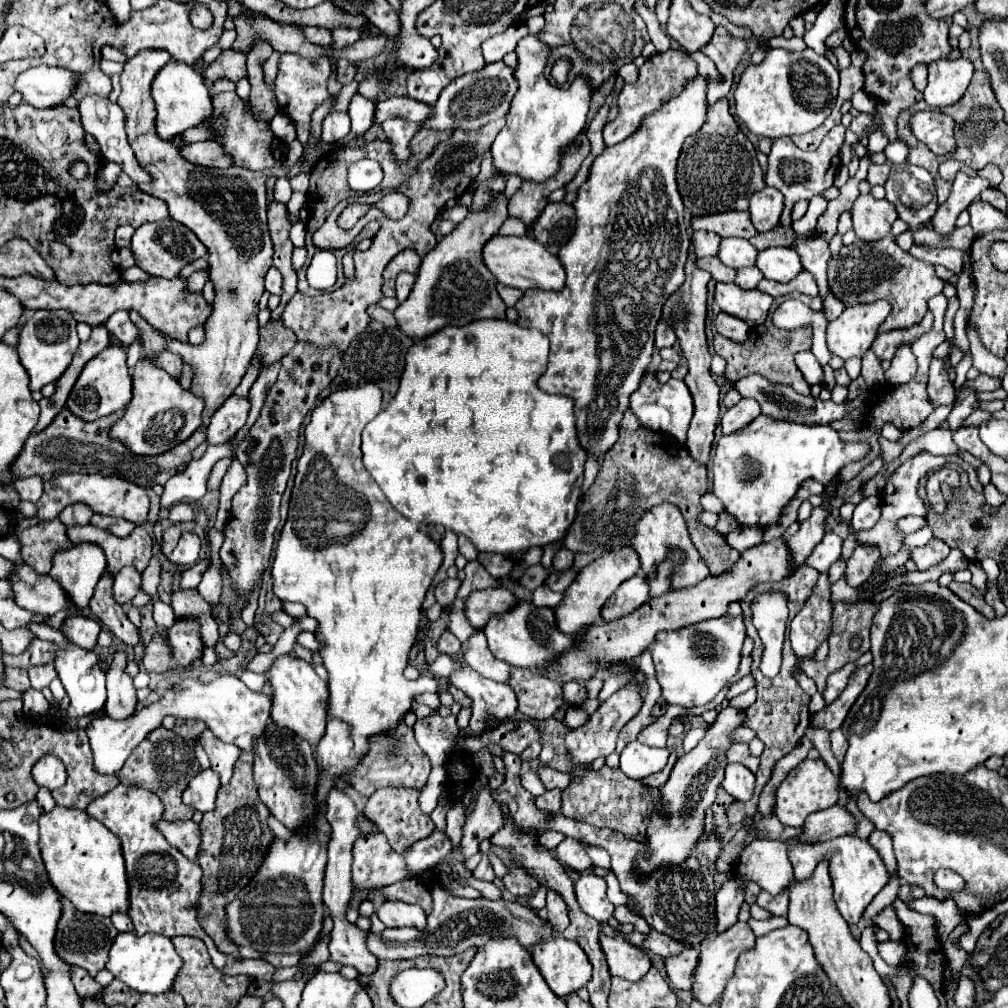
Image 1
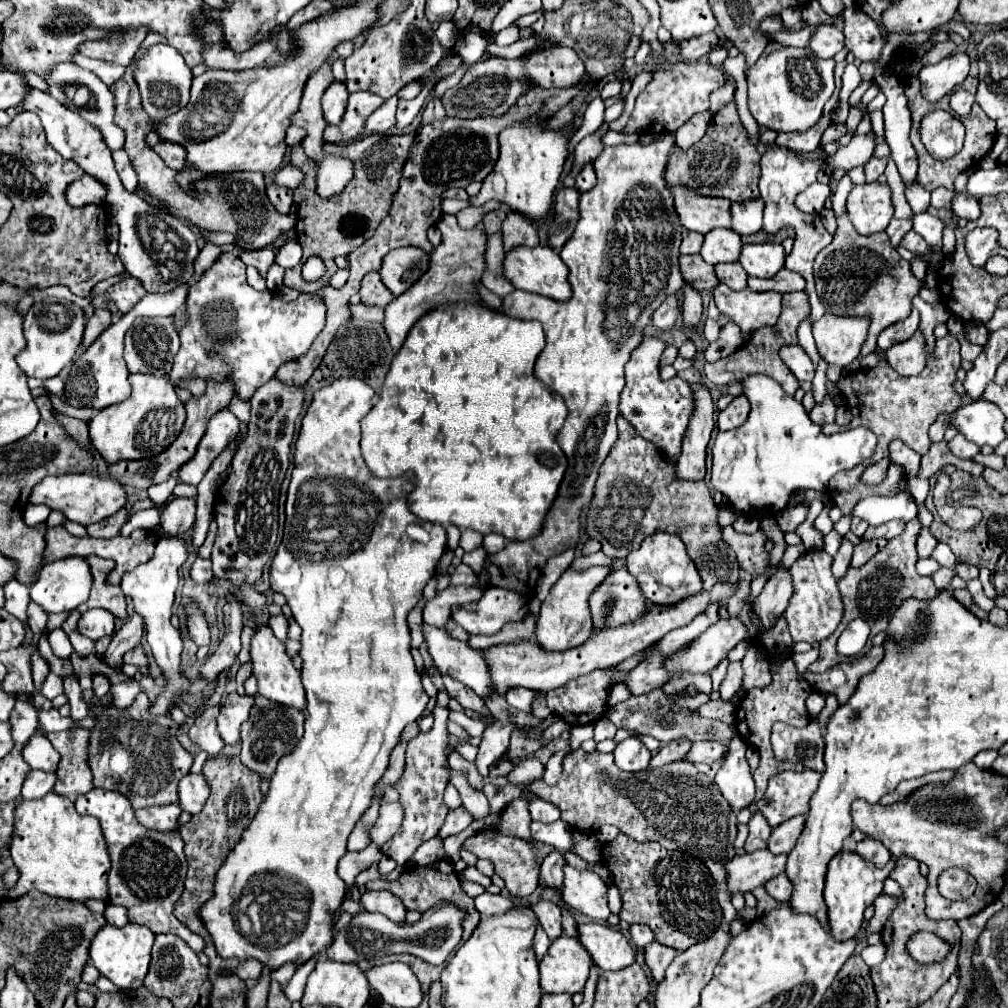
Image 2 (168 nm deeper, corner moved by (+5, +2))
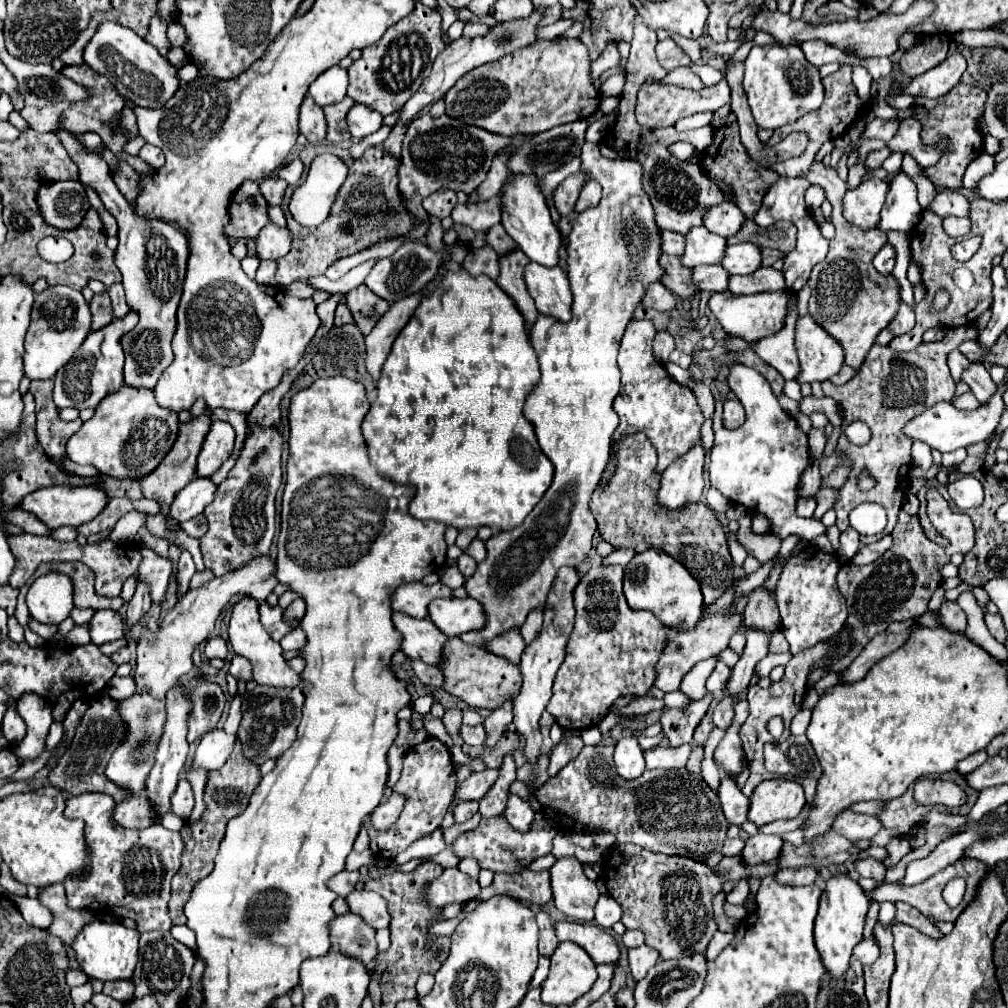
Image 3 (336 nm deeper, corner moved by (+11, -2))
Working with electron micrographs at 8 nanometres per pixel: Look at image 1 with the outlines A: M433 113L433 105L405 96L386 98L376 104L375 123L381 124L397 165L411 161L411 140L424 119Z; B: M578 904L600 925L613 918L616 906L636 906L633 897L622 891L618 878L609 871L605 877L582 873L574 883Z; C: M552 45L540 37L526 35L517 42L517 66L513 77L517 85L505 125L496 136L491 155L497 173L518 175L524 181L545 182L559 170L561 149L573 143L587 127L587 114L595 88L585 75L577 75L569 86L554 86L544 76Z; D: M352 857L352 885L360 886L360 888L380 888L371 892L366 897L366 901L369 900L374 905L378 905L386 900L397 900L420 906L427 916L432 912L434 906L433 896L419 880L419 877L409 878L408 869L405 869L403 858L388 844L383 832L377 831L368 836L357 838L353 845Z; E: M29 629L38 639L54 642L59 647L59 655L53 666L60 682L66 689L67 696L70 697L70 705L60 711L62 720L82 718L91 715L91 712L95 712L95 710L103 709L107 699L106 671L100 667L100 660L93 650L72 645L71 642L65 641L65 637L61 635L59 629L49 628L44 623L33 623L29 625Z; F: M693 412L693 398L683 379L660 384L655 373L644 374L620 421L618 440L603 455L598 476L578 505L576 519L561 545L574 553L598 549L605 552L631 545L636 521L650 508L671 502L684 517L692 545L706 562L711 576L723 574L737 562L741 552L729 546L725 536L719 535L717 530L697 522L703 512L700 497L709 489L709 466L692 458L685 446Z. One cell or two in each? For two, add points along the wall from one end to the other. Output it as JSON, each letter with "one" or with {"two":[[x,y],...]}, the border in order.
{"A":{"two":[[380,123],[388,118],[399,117],[415,121],[419,124]]},"B":{"two":[[605,877],[606,897],[615,906]]},"C":"one","D":{"two":[[408,878],[395,881],[380,888]]},"E":"one","F":{"two":[[629,408],[642,424],[653,431],[669,433],[684,443]]}}

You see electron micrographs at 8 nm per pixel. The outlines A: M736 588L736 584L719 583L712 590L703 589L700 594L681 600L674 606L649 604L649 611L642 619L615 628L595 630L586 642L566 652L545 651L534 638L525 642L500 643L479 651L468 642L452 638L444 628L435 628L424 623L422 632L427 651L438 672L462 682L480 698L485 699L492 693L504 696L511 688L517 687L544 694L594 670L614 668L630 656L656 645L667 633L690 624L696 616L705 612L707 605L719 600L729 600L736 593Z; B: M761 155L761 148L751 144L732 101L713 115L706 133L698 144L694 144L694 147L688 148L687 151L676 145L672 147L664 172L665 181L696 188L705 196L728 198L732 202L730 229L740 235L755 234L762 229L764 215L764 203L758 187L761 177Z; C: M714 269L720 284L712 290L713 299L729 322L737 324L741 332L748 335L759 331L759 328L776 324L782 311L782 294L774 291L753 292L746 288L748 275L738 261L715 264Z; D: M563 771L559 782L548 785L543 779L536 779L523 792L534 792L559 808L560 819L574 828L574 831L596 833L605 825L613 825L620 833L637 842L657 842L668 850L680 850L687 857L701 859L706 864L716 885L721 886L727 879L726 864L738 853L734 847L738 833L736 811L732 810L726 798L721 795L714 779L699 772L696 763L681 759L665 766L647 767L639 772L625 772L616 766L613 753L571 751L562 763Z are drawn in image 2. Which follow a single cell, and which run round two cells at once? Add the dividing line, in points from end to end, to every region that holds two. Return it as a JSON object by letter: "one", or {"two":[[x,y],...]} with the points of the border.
{"A":{"two":[[482,651],[481,654],[487,667],[492,692]]},"B":{"two":[[759,198],[734,201],[732,203]]},"C":{"two":[[720,283],[726,284],[733,290],[745,287]]},"D":"one"}

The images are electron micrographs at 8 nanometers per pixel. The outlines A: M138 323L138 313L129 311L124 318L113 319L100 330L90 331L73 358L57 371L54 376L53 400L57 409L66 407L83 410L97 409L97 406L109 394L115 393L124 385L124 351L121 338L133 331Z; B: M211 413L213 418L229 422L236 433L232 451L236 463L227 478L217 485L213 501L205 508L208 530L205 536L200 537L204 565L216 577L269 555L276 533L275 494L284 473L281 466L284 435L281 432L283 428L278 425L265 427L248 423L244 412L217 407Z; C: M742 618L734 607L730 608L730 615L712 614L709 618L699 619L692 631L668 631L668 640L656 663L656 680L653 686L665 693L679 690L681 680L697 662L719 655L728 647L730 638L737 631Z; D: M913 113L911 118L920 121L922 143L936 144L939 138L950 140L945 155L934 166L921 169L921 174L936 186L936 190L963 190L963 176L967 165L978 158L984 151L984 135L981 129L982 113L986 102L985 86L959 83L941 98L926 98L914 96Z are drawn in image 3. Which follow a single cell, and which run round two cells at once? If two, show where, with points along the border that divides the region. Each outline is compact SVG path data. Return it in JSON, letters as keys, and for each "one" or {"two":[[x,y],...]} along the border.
{"A":"one","B":{"two":[[248,423],[247,435],[237,457]]},"C":"one","D":"one"}

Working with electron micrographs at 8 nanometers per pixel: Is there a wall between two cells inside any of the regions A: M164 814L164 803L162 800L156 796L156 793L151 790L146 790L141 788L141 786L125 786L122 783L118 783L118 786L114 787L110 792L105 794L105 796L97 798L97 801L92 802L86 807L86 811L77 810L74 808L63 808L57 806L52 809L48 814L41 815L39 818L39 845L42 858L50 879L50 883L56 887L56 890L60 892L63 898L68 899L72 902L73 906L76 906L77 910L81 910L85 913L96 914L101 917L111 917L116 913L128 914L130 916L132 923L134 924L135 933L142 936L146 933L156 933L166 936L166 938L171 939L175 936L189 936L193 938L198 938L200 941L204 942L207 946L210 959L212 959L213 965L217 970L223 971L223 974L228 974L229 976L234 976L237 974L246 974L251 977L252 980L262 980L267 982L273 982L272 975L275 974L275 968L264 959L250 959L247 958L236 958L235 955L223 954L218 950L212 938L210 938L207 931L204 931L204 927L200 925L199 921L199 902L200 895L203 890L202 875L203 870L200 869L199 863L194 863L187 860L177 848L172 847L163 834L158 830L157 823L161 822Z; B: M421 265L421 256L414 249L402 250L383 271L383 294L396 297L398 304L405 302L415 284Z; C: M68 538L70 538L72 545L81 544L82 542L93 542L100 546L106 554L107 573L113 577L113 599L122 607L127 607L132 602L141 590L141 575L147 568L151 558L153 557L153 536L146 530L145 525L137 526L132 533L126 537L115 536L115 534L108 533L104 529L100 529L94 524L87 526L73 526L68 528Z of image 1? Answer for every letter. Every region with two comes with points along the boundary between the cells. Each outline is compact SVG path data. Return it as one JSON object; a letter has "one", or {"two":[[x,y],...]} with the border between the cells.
{"A":{"two":[[86,811],[89,815],[98,819],[120,840],[129,888],[130,908],[128,914]]},"B":{"two":[[415,274],[402,271],[395,278],[395,296]]},"C":{"two":[[139,573],[131,566],[124,566],[114,577]]}}

